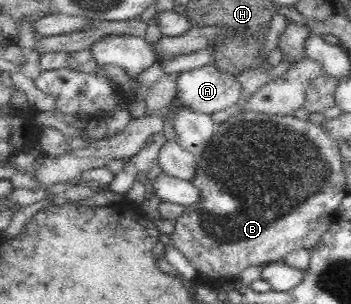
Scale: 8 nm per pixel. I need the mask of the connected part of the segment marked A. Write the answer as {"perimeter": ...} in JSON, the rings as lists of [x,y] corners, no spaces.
{"perimeter":[[[211,64],[178,74],[176,96],[194,112],[220,115],[240,98],[240,82]]]}

